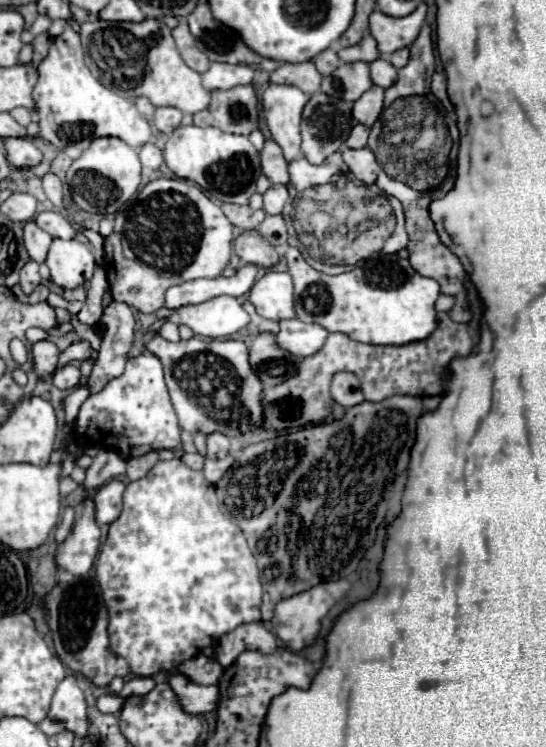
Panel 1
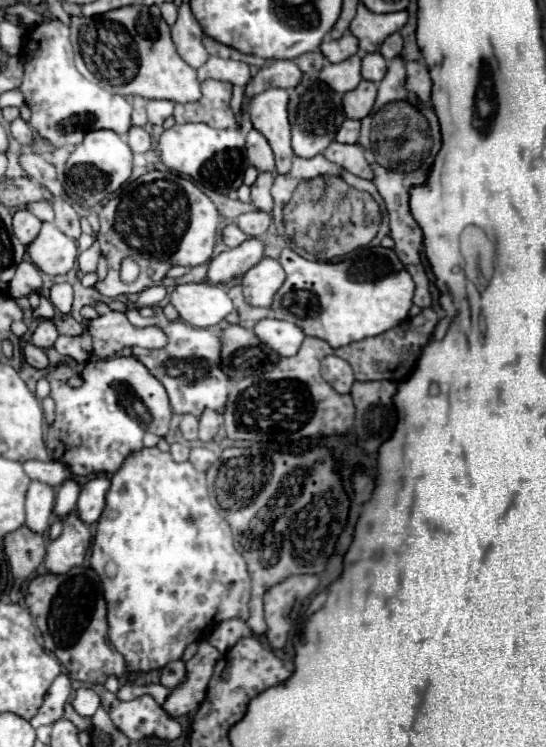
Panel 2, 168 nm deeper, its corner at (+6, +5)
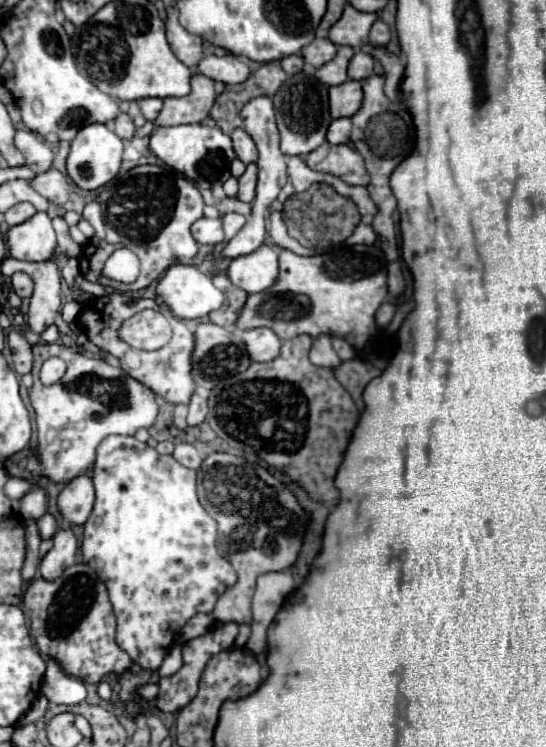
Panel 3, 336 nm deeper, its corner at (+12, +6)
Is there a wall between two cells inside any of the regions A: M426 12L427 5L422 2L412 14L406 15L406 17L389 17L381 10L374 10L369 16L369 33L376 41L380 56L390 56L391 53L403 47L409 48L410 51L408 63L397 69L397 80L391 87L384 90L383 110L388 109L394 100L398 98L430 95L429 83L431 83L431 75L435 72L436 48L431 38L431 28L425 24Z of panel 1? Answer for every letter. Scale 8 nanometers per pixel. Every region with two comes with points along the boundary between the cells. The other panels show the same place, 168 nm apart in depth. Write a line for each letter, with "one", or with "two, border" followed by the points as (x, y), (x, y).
A: two, border (424, 23), (419, 28), (419, 32), (409, 47)

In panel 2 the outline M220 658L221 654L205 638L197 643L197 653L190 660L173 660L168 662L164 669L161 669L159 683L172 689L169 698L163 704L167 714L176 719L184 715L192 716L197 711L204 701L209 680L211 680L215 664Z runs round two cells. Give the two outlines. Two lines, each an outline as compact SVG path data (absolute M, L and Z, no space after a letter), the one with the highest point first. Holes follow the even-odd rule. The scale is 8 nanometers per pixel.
M206 638L197 643L196 655L186 661L186 680L171 691L163 704L167 714L176 719L184 715L192 716L197 711L220 658L221 654Z
M179 659L168 662L164 669L161 669L159 680L166 688L176 689L186 680L186 661Z

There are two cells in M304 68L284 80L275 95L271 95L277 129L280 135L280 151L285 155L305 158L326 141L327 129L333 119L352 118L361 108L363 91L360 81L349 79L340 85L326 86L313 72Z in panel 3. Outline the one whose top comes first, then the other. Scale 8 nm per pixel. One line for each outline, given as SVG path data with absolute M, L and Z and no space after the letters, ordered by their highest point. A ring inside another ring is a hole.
M304 68L298 74L288 75L275 95L271 95L280 135L280 151L288 157L299 156L303 159L325 143L327 129L333 120L329 113L329 86L321 83L313 72L308 75L307 71Z
M349 79L340 85L329 86L329 113L333 119L352 118L361 108L363 91L360 81Z

